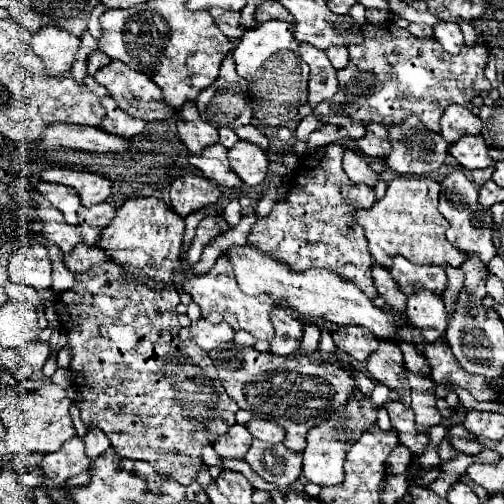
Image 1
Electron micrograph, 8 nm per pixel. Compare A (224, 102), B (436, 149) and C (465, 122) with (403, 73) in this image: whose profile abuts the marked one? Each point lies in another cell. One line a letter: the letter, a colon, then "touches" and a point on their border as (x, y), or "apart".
A: apart
B: touches (420, 121)
C: touches (446, 108)

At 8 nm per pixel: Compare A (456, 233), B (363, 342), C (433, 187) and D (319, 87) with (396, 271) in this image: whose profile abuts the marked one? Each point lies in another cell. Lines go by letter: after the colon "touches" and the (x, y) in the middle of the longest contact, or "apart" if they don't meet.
A: apart
B: apart
C: touches (412, 262)
D: apart

